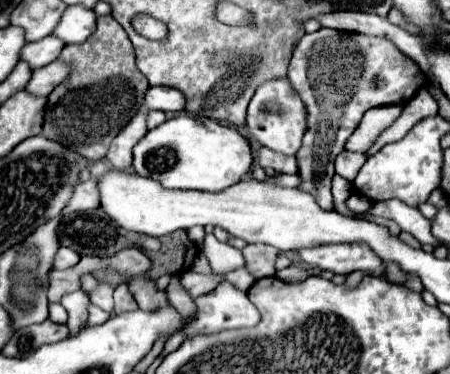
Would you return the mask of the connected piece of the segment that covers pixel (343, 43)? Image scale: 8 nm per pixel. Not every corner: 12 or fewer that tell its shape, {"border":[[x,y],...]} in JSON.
{"border":[[319,29],[287,77],[309,113],[299,189],[325,211],[367,109],[427,75],[385,37]]}

